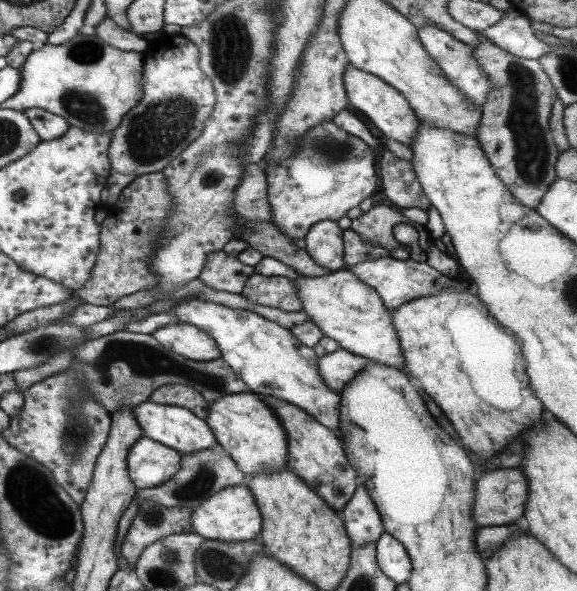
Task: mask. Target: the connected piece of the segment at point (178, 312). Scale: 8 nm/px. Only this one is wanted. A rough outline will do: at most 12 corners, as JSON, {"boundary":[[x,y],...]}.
{"boundary":[[212,301],[180,302],[249,392],[333,431],[339,396],[290,332]]}

